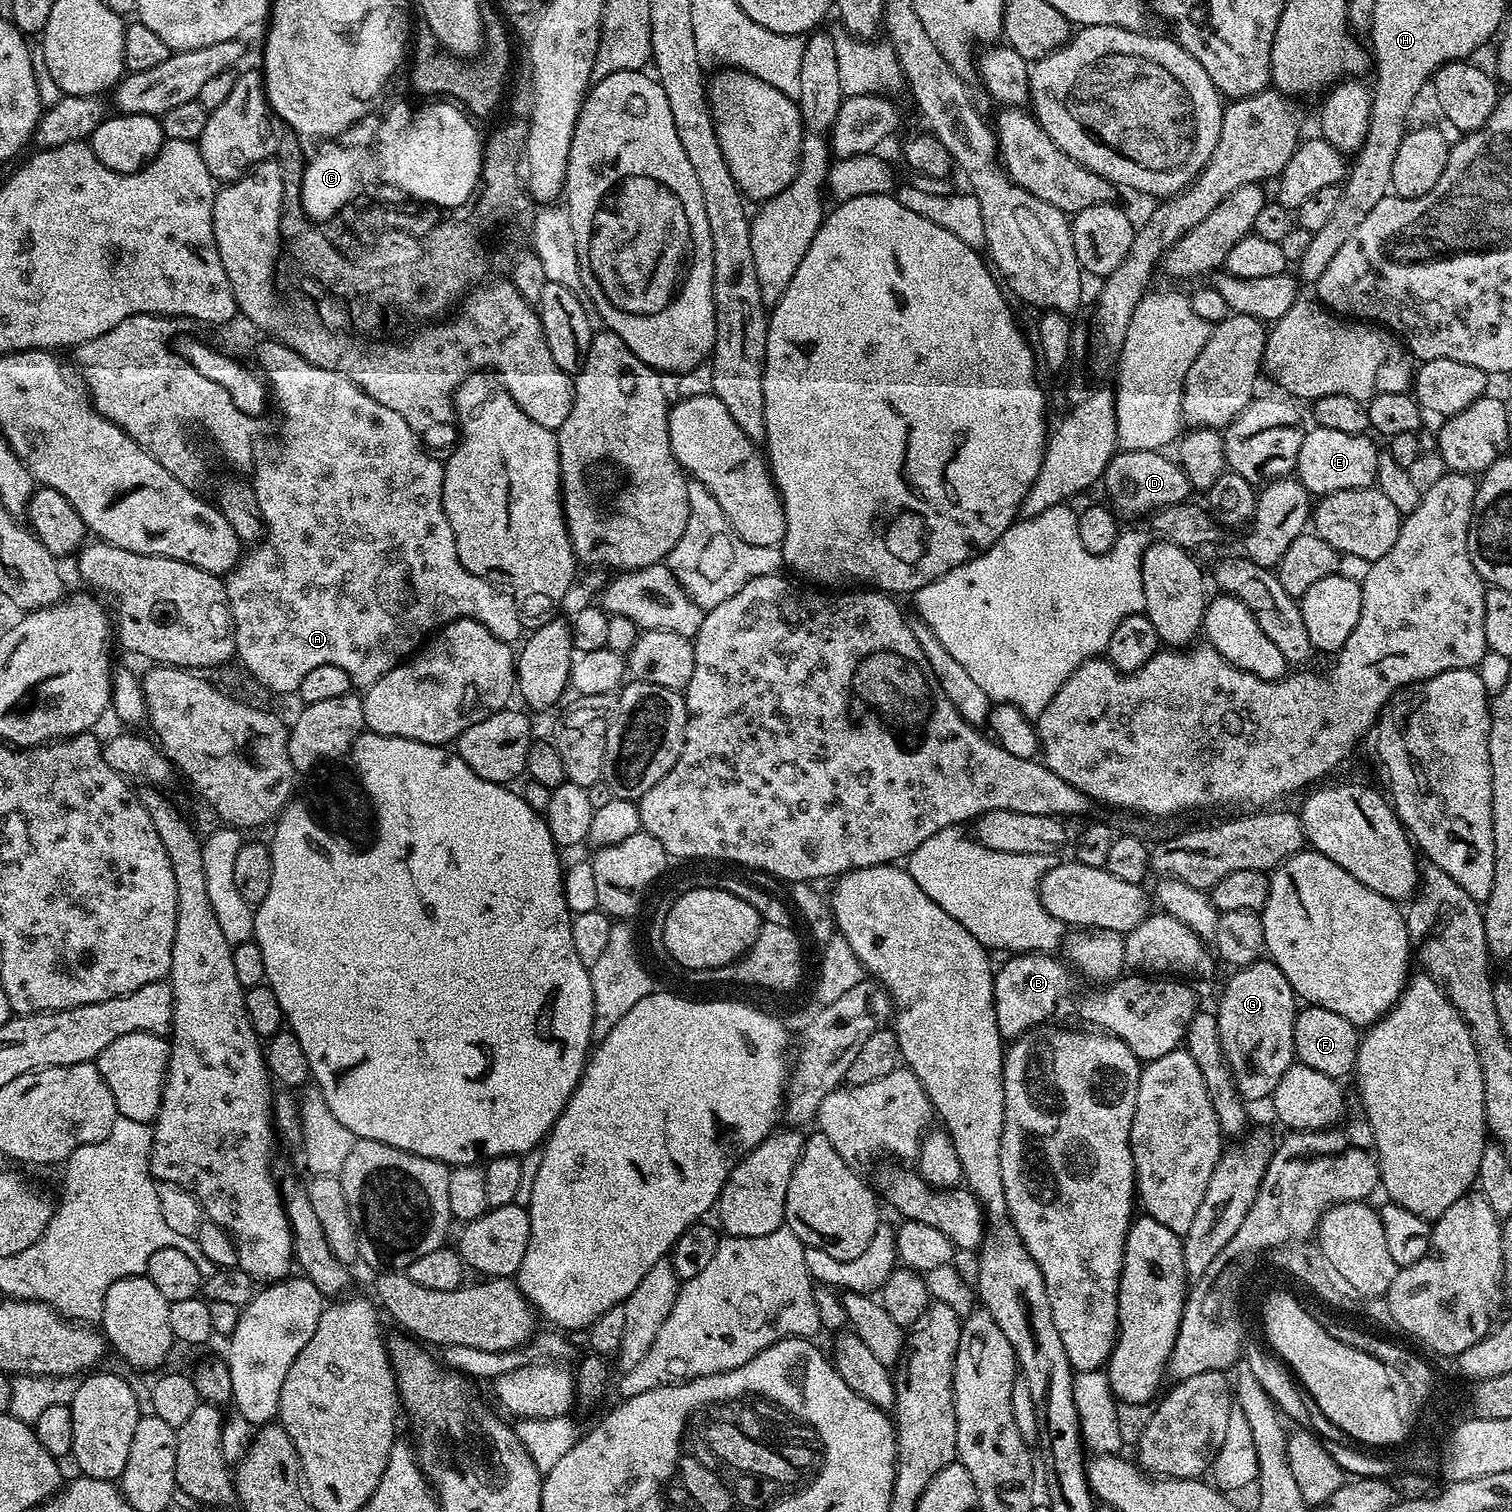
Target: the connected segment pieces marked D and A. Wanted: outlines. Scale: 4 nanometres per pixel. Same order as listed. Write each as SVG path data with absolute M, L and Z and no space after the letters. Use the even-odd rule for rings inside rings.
M1123 450L1117 451L1111 462L1106 466L1102 488L1108 491L1111 507L1121 517L1144 516L1165 508L1171 504L1182 504L1193 495L1192 483L1188 481L1188 475L1182 470L1182 466L1175 459L1172 460L1163 451L1157 450Z
M275 338L261 339L254 349L254 356L260 359L259 371L270 389L271 399L276 399L276 408L280 411L280 444L273 446L269 456L259 457L254 468L256 477L251 477L250 480L252 489L256 492L254 506L260 511L262 539L253 543L249 552L247 549L241 555L236 561L236 567L226 576L228 608L232 612L232 626L236 634L236 656L244 663L245 670L272 692L295 693L306 673L314 670L314 666L326 664L342 666L342 670L350 674L353 685L367 686L396 667L402 658L413 655L429 634L435 633L449 620L461 618L476 620L486 626L486 630L490 630L494 638L507 644L519 641L520 612L516 609L517 597L511 591L501 590L483 576L470 574L470 570L462 566L442 502L444 464L420 449L420 444L416 441L419 440L417 433L406 426L405 420L399 414L394 414L394 410L382 406L382 402L374 402L374 398L363 392L349 376L306 362L293 348Z

